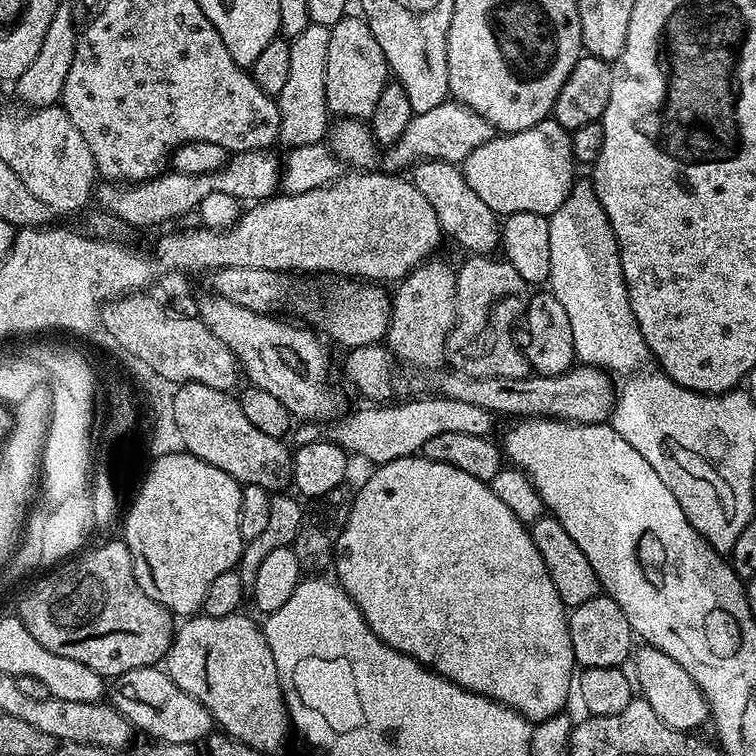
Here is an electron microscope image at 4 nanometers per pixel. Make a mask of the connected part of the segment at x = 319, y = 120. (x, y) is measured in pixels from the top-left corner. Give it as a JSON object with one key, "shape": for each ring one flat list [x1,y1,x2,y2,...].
{"shape":[[309,24,302,34,290,42,290,71,282,93,276,97,279,106,279,138,287,149,321,143,328,134,330,116,325,94,326,50,329,29]]}

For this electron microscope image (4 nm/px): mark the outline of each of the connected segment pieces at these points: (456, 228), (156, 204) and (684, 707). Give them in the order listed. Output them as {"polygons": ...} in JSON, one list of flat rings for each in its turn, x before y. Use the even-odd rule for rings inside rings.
{"polygons":[[[422,160,411,169,410,179,419,192,426,197,426,202,430,202,434,214,438,214,441,233,447,239,449,236,454,243,461,244,466,250,465,253,491,256,500,248,501,221,498,219,497,213,492,212,490,206,486,206,486,202,482,202,482,198,478,198,478,194,474,194,474,190,470,190,463,171,457,165,448,164,445,160]],[[255,148,245,152,234,152,224,161,224,167,219,172,210,174,182,174,181,172,165,171,154,180,133,183,131,186,121,186,116,182,100,182,94,188,94,200,103,211,122,218,122,222,132,225,133,229,156,228,167,220,176,220,187,212,195,213,200,207,202,198,206,194,230,194,237,202,259,202,267,200,269,196,277,195,281,187,282,160,275,156,275,151,267,148]],[[641,643,635,649,634,655,631,657,634,662,635,669,638,670,638,689,639,695,646,701,650,702,650,710,654,710,654,714,658,714,658,718,662,718,662,722,671,728,677,728,679,732,688,734,692,728,700,728,710,720,708,703,702,694,702,690,694,682,694,678,690,678,690,674,686,674,686,670,682,670,682,666,678,662,674,662,674,658,662,654,662,650,658,650,654,646]]]}

